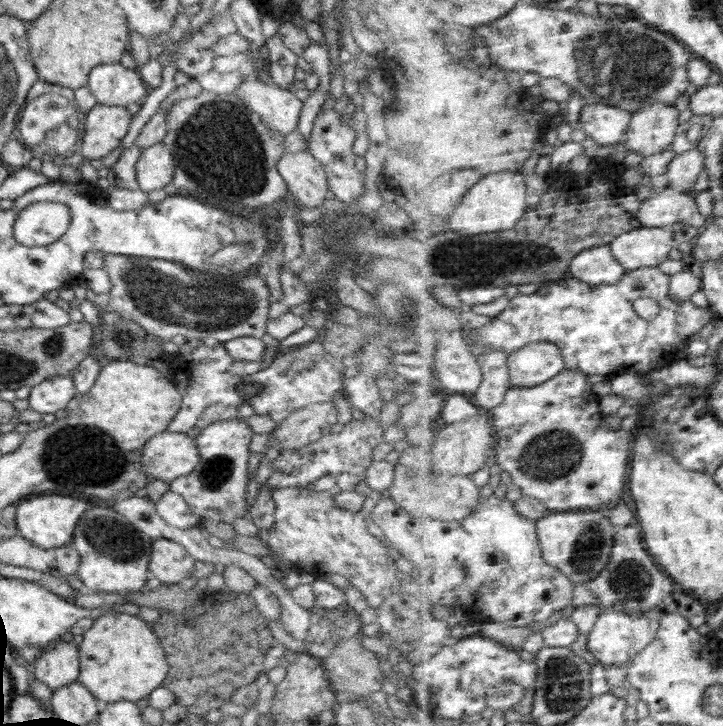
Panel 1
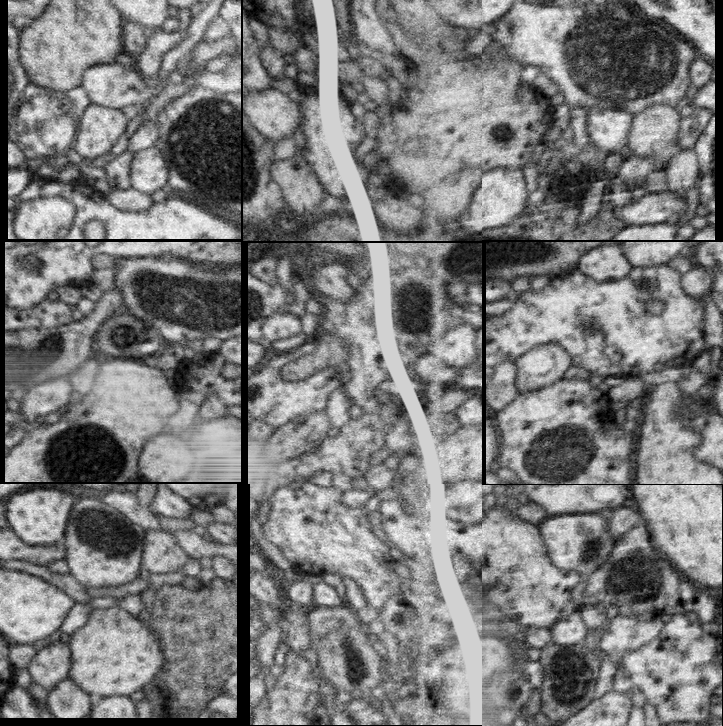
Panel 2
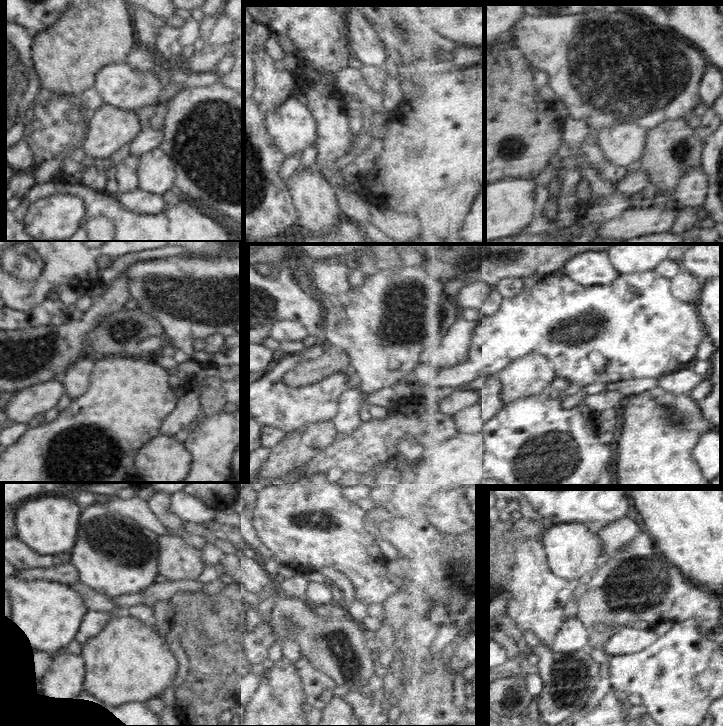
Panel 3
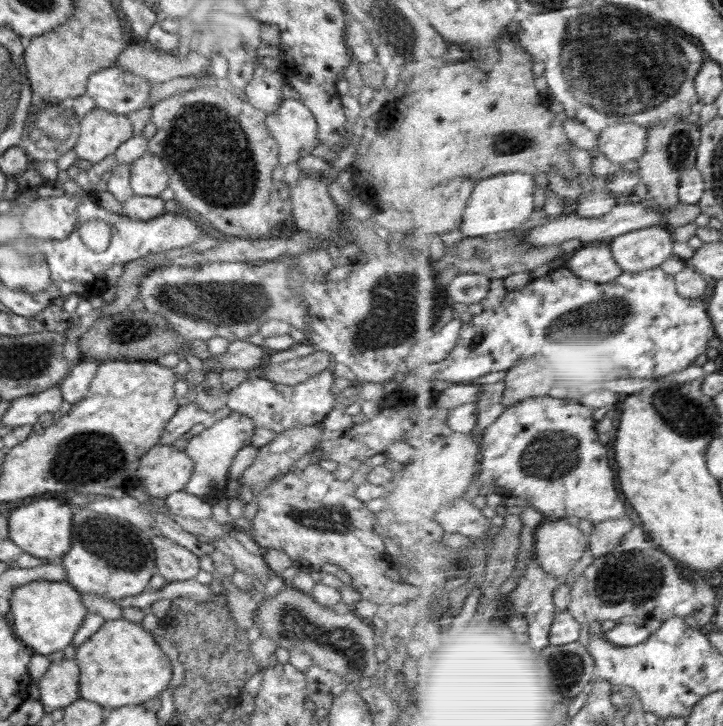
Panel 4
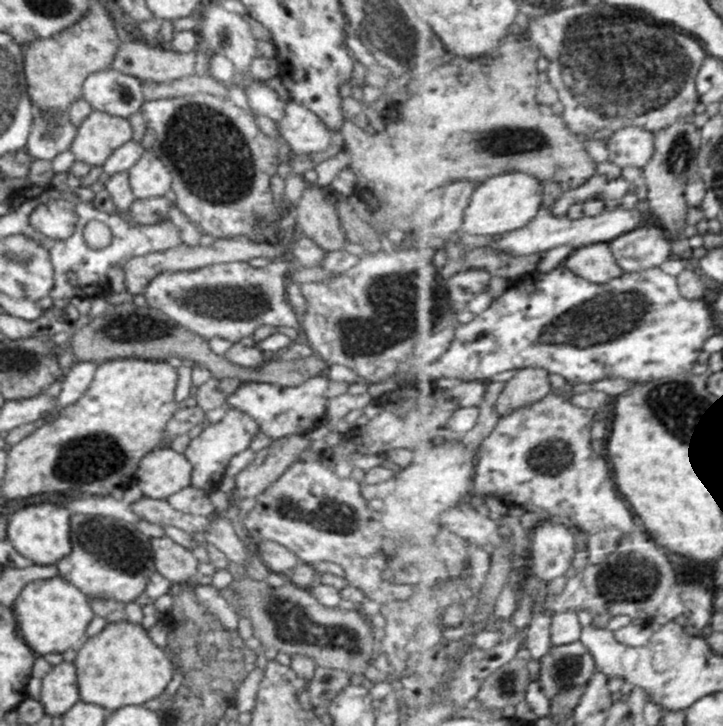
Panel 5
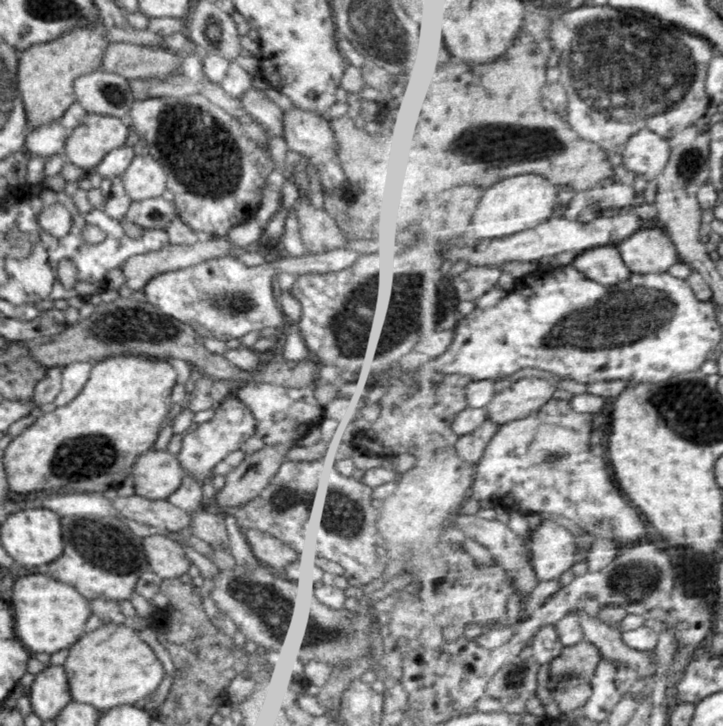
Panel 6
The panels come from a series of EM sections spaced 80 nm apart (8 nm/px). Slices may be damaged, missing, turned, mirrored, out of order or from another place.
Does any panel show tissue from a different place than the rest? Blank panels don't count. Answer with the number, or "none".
none

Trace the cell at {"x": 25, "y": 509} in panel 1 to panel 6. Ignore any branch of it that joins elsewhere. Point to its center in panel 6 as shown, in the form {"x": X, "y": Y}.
{"x": 33, "y": 536}

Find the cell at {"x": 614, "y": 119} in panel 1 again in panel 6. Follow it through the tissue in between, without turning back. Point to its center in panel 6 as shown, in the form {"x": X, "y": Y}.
{"x": 648, "y": 153}

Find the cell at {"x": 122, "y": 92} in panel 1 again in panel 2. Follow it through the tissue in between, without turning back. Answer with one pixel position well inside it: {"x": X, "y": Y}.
{"x": 113, "y": 87}

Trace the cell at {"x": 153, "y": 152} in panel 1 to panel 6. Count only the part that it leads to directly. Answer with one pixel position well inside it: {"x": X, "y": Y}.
{"x": 145, "y": 179}

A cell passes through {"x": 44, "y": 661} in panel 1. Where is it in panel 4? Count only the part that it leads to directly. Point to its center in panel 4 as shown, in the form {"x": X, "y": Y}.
{"x": 60, "y": 687}

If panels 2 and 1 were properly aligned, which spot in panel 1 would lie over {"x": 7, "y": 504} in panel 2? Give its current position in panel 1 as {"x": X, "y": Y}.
{"x": 14, "y": 512}

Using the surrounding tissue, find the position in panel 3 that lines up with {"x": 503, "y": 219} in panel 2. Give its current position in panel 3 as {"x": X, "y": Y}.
{"x": 510, "y": 228}

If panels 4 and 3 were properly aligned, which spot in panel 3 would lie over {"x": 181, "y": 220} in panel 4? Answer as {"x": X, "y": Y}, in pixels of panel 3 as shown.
{"x": 187, "y": 218}

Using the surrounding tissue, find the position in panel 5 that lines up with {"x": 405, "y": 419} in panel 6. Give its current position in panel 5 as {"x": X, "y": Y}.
{"x": 404, "y": 419}

